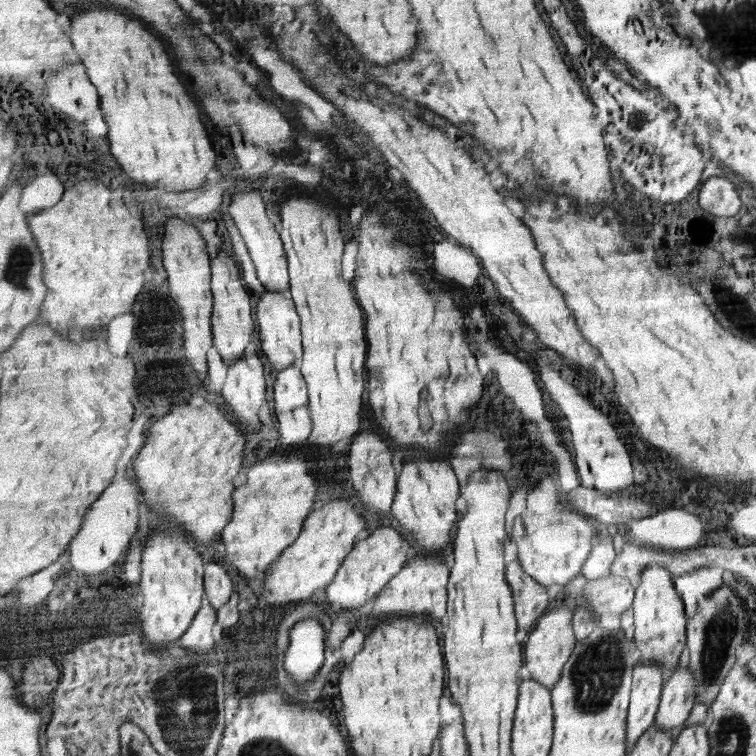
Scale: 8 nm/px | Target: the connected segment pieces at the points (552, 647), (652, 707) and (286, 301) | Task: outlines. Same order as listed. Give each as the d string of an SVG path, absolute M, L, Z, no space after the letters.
M560 605L544 614L529 634L525 644L525 666L529 668L531 678L553 688L561 680L566 664L570 661L574 648L578 645L578 638L573 626L574 611L569 606Z
M639 661L635 666L634 690L628 715L627 754L633 752L641 736L655 724L666 679L664 668L657 663Z
M265 290L257 304L257 332L263 335L263 350L277 372L299 364L304 358L302 318L290 292L271 292Z

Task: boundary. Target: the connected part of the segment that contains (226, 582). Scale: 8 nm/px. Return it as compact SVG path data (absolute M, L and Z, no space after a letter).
M217 561L207 564L205 578L205 599L218 610L221 605L229 602L231 595L235 592L233 580L231 580L229 573L227 574L227 568Z

